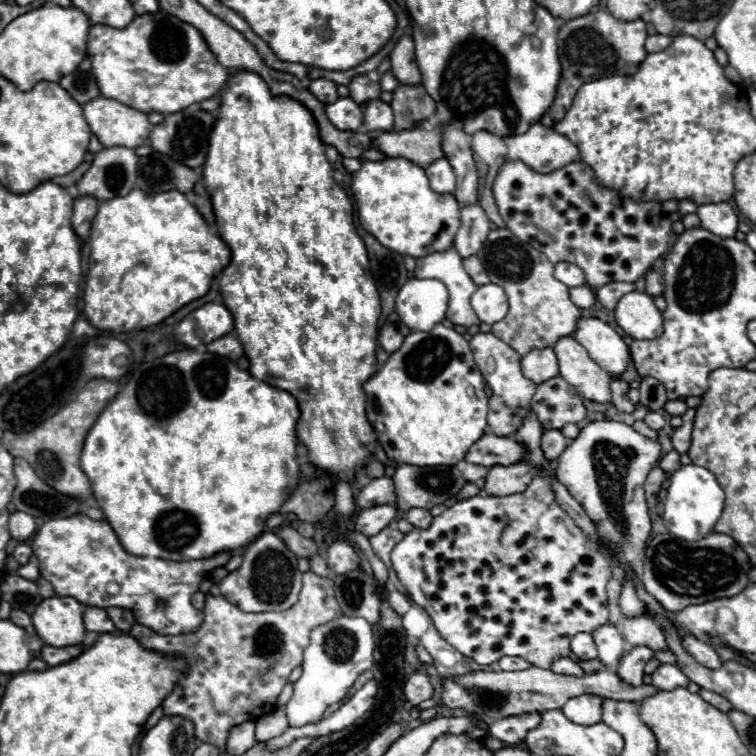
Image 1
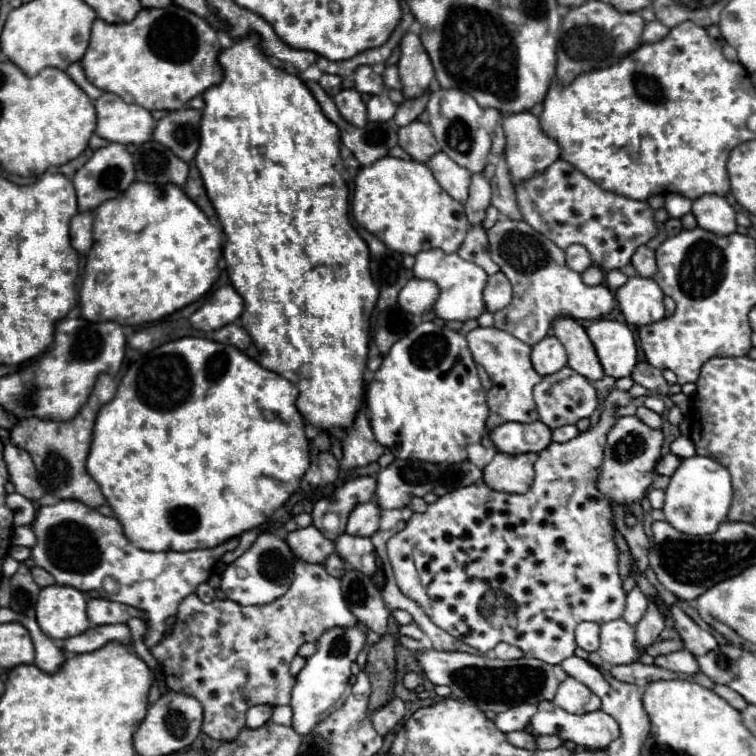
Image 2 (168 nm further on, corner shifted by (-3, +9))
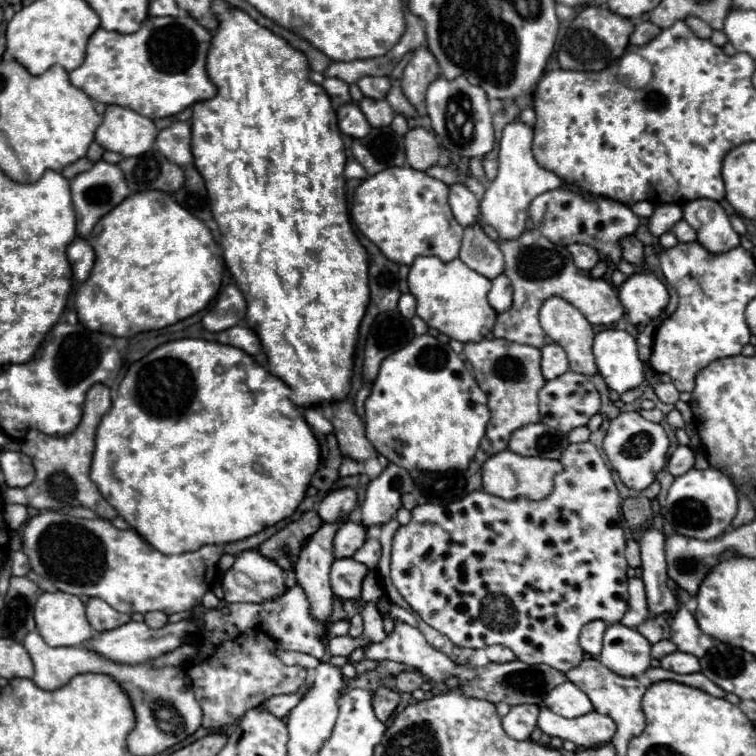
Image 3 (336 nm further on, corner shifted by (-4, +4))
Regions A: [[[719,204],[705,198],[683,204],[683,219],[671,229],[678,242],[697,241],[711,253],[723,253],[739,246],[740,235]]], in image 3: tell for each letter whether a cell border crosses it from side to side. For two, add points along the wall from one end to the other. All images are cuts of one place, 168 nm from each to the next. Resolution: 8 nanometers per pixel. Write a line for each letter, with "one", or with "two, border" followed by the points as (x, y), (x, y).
A: two, border (683, 219), (696, 232), (696, 240)

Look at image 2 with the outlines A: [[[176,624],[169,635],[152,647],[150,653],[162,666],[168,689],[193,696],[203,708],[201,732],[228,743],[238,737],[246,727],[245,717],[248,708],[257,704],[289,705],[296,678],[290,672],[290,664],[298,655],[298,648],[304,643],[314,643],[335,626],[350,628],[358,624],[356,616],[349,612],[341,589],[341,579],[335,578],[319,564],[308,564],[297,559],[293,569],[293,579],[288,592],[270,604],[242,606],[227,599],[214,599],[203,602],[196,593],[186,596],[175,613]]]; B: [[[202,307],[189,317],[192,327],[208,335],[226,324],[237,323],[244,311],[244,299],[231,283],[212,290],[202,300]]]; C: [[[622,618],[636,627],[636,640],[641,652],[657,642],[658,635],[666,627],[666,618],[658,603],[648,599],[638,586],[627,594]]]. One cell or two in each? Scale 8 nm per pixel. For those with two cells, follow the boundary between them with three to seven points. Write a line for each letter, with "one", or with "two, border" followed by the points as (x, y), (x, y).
A: one
B: one
C: two, border (648, 599), (647, 607), (635, 626)

